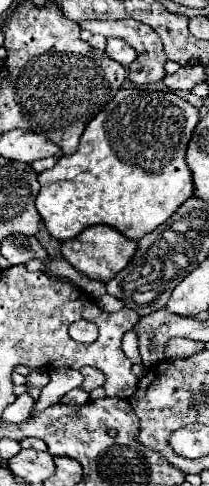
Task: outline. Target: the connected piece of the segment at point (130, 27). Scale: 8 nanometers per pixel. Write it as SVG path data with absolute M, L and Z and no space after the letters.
M93 20L93 22L83 22L81 28L93 34L103 34L105 38L121 38L131 48L137 50L137 60L135 64L129 66L131 82L147 84L163 80L167 58L161 40L147 24L141 24L137 20L117 20L117 22Z

